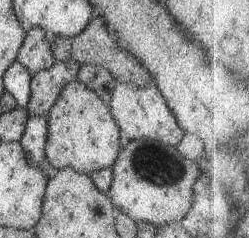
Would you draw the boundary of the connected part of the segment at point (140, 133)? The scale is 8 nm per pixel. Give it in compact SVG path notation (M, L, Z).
M116 83L108 105L111 108L112 118L122 134L119 138L122 147L136 139L157 140L166 146L175 147L184 136L185 132L178 126L166 104L166 99L162 98L162 94L156 88L140 88L136 85Z

